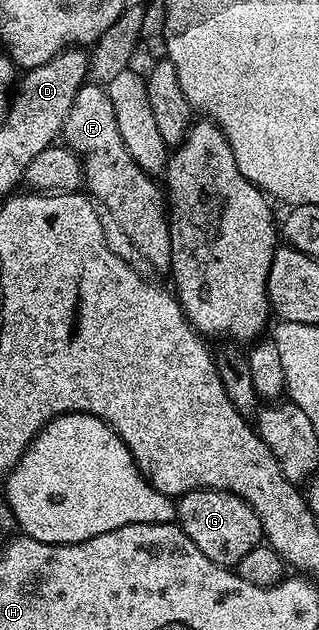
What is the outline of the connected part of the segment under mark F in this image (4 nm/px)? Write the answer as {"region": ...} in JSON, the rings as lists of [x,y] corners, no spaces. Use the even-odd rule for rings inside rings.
{"region":[[[92,82],[81,85],[65,119],[63,140],[81,159],[85,171],[84,187],[88,195],[103,208],[105,204],[104,211],[109,211],[121,223],[122,230],[129,235],[138,254],[151,267],[168,269],[172,244],[169,237],[166,193],[162,185],[154,177],[139,170],[131,154],[127,154],[127,146],[123,146],[123,137],[119,134],[119,126],[115,126],[115,106],[111,106],[108,91],[102,85],[101,88]]]}

